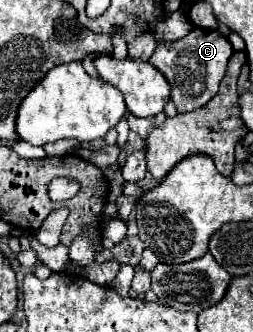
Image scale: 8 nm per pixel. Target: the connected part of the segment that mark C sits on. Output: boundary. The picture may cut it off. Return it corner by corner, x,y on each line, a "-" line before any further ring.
195,27
183,39
159,41
155,47
155,53
151,55
151,63
167,77
171,85
171,99
177,111
187,113
197,107
203,107
217,94
231,55
233,55
233,47
219,31

